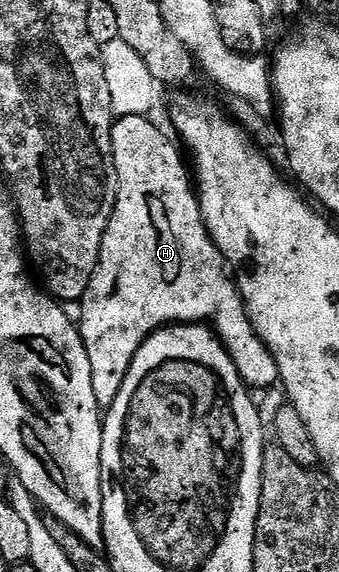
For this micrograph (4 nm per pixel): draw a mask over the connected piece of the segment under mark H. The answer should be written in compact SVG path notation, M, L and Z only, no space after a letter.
M144 116L119 117L111 128L119 192L115 212L101 245L99 264L81 300L83 320L80 318L77 323L89 353L93 391L99 406L106 409L113 405L129 373L129 365L133 365L133 357L143 342L159 328L176 323L210 324L225 345L233 365L237 365L237 373L248 388L271 387L274 383L276 386L280 382L277 361L273 361L273 353L269 353L253 329L247 307L243 303L243 294L229 270L228 261L217 250L207 231L199 208L198 194L193 190L188 164L187 167L183 164L178 149L167 140L166 133L154 127L151 121Z

